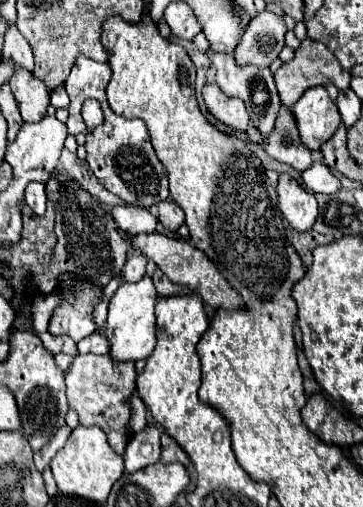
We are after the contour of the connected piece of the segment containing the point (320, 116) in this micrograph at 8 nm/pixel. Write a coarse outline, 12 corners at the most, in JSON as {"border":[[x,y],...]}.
{"border":[[324,87],[292,107],[300,141],[318,151],[340,125]]}

